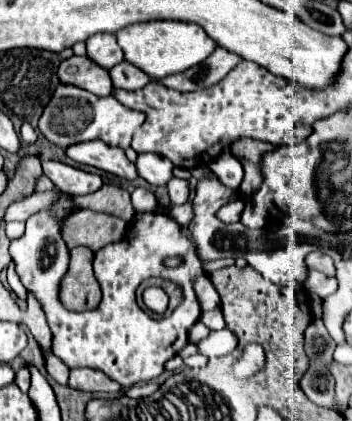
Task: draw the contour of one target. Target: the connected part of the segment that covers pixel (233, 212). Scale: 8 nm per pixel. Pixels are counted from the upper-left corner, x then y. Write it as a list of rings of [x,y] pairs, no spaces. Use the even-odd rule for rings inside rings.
[[[237,199],[235,203],[231,203],[231,205],[225,205],[223,209],[219,209],[217,211],[217,217],[223,223],[235,223],[240,221],[241,211],[245,209],[245,201],[243,199]]]

